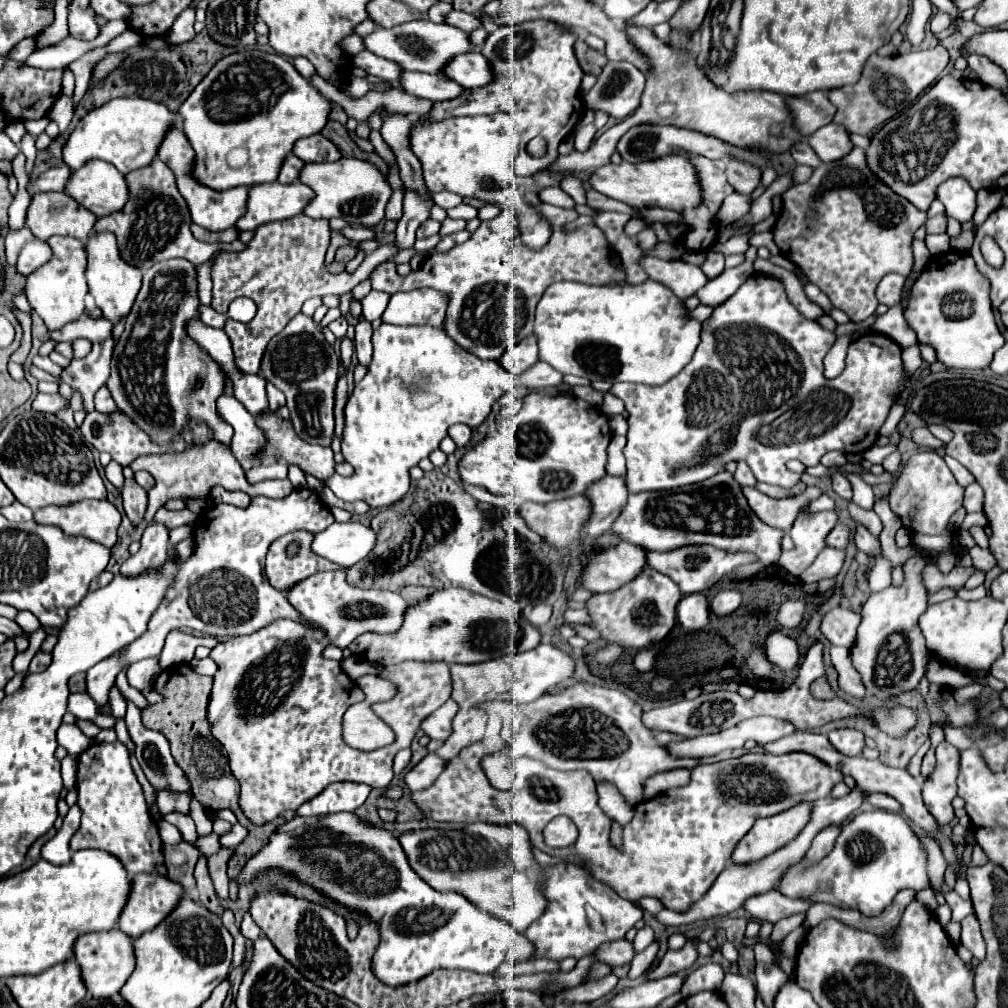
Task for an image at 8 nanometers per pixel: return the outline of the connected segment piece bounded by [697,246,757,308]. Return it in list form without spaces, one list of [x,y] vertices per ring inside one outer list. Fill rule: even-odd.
[[[750,246],[752,254],[746,254],[745,262],[735,266],[735,268],[725,268],[717,278],[709,280],[699,292],[697,298],[701,300],[701,304],[707,306],[719,306],[721,302],[725,302],[729,296],[733,296],[737,292],[737,288],[753,276],[753,262],[757,258],[757,248]]]

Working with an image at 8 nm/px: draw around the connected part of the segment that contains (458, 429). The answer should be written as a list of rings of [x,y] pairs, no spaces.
[[[455,424],[455,426],[449,428],[449,436],[455,440],[455,444],[457,444],[459,448],[463,448],[463,446],[467,446],[467,442],[471,440],[471,428],[465,426],[465,424]]]

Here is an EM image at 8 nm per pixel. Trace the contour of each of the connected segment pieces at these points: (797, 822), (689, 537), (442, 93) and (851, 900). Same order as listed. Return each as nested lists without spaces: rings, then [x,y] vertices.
[[[799,804],[789,812],[771,818],[759,818],[751,832],[747,832],[747,836],[743,836],[743,840],[733,850],[731,862],[751,864],[789,844],[797,836],[797,832],[801,832],[801,828],[807,824],[809,808],[811,804]]]
[[[719,472],[713,478],[669,492],[639,492],[631,494],[619,518],[609,530],[615,538],[631,542],[643,550],[665,552],[681,544],[713,544],[725,550],[745,550],[757,554],[765,566],[777,562],[781,554],[781,530],[763,524],[747,506],[741,486],[729,472]]]
[[[401,72],[399,78],[401,88],[411,94],[411,96],[419,96],[431,102],[437,100],[451,100],[453,96],[461,96],[461,92],[465,92],[465,88],[461,88],[459,84],[453,84],[453,80],[439,76],[439,74],[423,74],[423,72]]]
[[[871,810],[853,816],[841,826],[833,850],[821,864],[805,868],[799,876],[793,876],[791,868],[777,888],[793,898],[811,898],[813,902],[853,908],[865,916],[879,916],[899,890],[929,886],[925,864],[927,856],[907,820],[895,812]]]

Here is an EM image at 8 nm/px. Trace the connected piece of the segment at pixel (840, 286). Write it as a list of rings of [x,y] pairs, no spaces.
[[[853,148],[845,158],[831,164],[821,164],[813,170],[813,176],[807,182],[789,188],[781,200],[783,208],[775,222],[775,244],[779,246],[781,254],[799,266],[805,278],[819,286],[829,296],[831,304],[849,314],[853,322],[863,322],[875,312],[875,288],[885,274],[911,274],[913,232],[923,226],[927,214],[873,178],[869,168],[865,168],[865,150]]]

